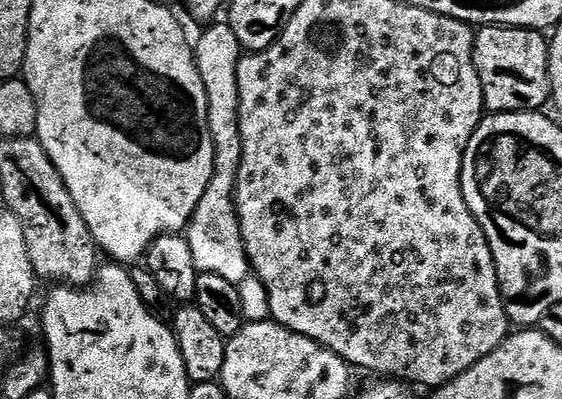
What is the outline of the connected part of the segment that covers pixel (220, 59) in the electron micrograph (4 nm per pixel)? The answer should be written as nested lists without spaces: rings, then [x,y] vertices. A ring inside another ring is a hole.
[[[228,24],[210,25],[195,42],[195,57],[199,76],[205,85],[209,101],[209,127],[213,133],[213,144],[217,147],[217,169],[213,171],[213,182],[206,192],[187,227],[187,237],[191,244],[191,256],[202,274],[223,276],[240,284],[251,276],[249,253],[241,231],[241,217],[237,214],[237,180],[241,168],[241,92],[239,90],[239,68],[243,57],[243,48],[239,36],[235,36],[233,27]]]

